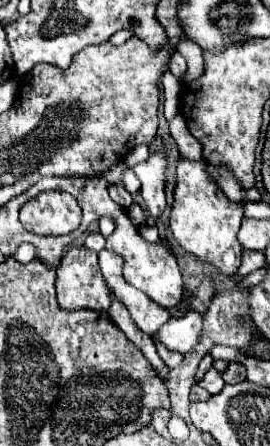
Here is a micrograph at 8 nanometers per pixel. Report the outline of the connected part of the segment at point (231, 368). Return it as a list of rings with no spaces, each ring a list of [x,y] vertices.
[[[229,362],[227,370],[223,372],[223,380],[227,384],[239,384],[245,380],[245,366],[239,362]]]

